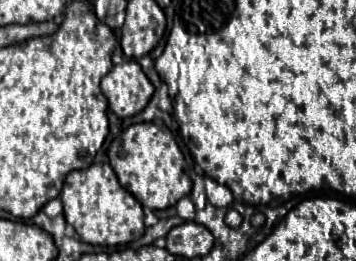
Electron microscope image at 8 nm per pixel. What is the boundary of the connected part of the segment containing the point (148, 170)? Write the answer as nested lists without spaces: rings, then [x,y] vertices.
[[[141,122],[129,126],[109,148],[109,164],[121,186],[129,190],[143,206],[165,210],[191,194],[191,178],[183,170],[183,154],[167,126]]]

